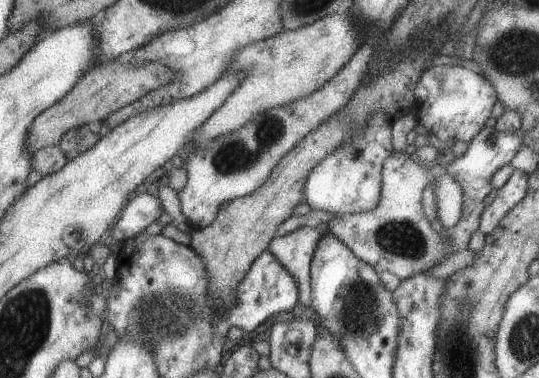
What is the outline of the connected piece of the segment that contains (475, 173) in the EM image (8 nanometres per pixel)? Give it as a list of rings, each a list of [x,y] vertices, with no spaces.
[[[484,127],[468,144],[468,148],[464,154],[460,157],[446,158],[445,171],[460,185],[463,196],[463,209],[461,217],[458,222],[449,229],[445,229],[442,226],[435,206],[435,192],[433,191],[433,183],[427,184],[422,190],[420,204],[422,205],[422,211],[430,223],[430,227],[436,234],[439,234],[444,239],[447,239],[447,244],[451,249],[451,253],[464,250],[468,244],[468,238],[479,230],[480,215],[485,209],[482,206],[482,200],[486,198],[487,194],[492,192],[493,186],[490,184],[490,177],[496,169],[502,168],[504,165],[508,165],[513,159],[518,147],[522,145],[521,131],[512,132],[498,132],[494,128]]]

